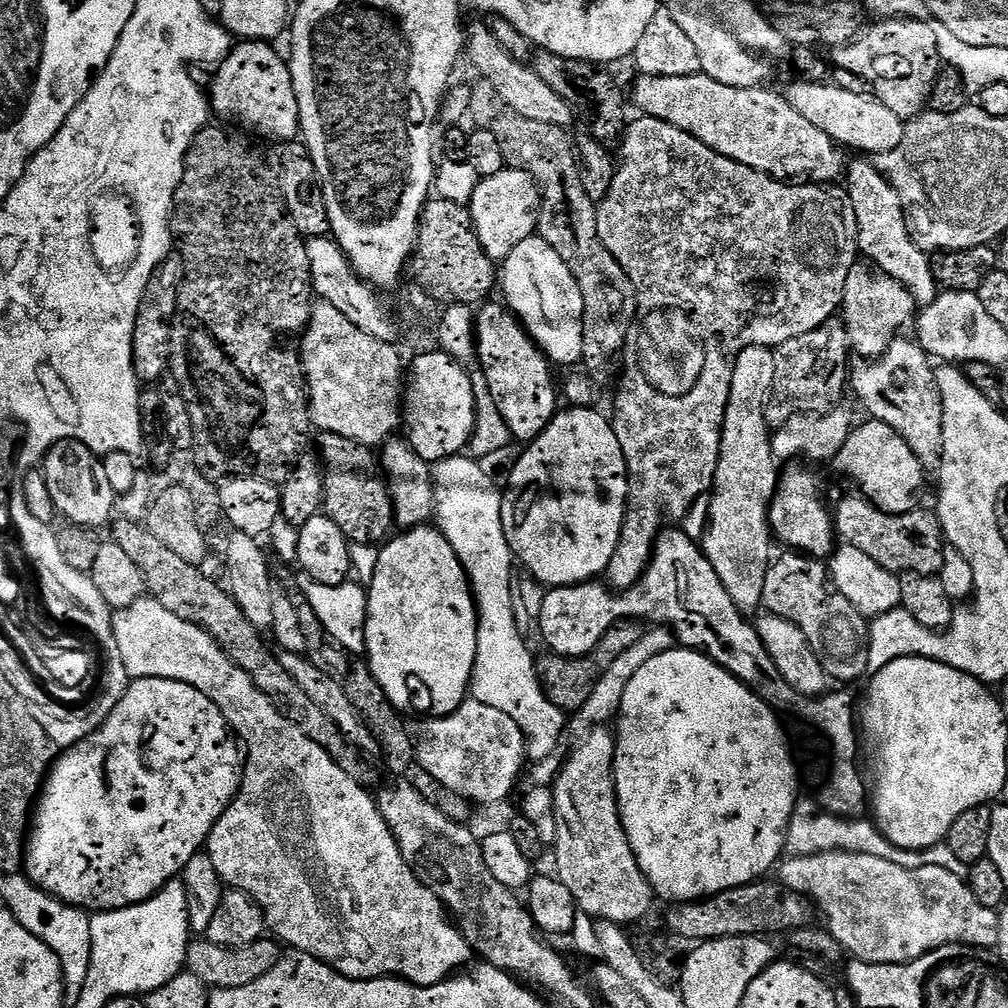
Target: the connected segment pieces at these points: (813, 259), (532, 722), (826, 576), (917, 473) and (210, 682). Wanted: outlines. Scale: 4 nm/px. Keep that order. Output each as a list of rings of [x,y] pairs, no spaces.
[[[643,114],[637,117],[637,120],[633,124],[631,121],[622,133],[622,139],[618,144],[620,156],[618,154],[618,163],[615,165],[609,192],[598,204],[596,210],[598,238],[602,238],[606,250],[614,254],[618,266],[626,270],[630,282],[636,288],[636,320],[628,330],[624,348],[630,348],[634,352],[634,362],[638,364],[638,362],[644,362],[638,356],[646,356],[644,352],[648,350],[652,352],[656,348],[680,348],[680,336],[682,336],[682,346],[690,346],[690,388],[686,386],[686,390],[672,390],[668,386],[644,386],[644,378],[642,378],[640,386],[638,388],[634,386],[630,392],[634,396],[628,396],[628,400],[624,402],[617,402],[615,399],[611,401],[612,429],[614,434],[618,434],[618,446],[622,446],[628,471],[628,507],[624,510],[618,546],[614,550],[614,558],[610,558],[610,566],[606,573],[607,583],[616,590],[632,588],[644,576],[648,563],[652,561],[652,549],[656,546],[656,537],[667,525],[664,523],[683,521],[695,500],[711,491],[721,454],[726,402],[730,398],[730,382],[738,354],[743,348],[749,348],[752,344],[775,350],[782,342],[790,342],[790,338],[810,334],[810,330],[818,330],[827,320],[833,319],[841,311],[844,303],[846,278],[853,265],[858,262],[856,219],[848,203],[848,193],[843,187],[776,180],[766,173],[751,169],[750,166],[740,165],[728,157],[723,157],[710,146],[704,145],[698,138],[692,137],[686,130],[680,130],[670,122]]]
[[[468,454],[451,456],[439,460],[431,465],[432,485],[436,488],[435,523],[444,537],[454,546],[454,554],[462,562],[464,572],[468,576],[468,586],[472,589],[472,599],[476,602],[476,633],[478,646],[476,647],[476,661],[472,671],[470,685],[471,699],[482,702],[486,706],[494,706],[502,714],[512,718],[518,730],[524,735],[524,746],[529,761],[535,762],[553,755],[560,744],[560,735],[566,728],[566,714],[554,702],[550,702],[540,684],[540,676],[536,672],[537,657],[532,656],[528,649],[528,640],[518,632],[514,620],[512,564],[514,557],[510,550],[510,542],[506,542],[506,534],[502,526],[502,502],[504,501],[501,489],[496,489],[494,481],[488,477],[479,459]]]
[[[795,550],[785,553],[785,556],[777,555],[766,570],[763,611],[768,611],[769,617],[777,616],[794,622],[794,626],[806,634],[810,650],[814,650],[822,670],[833,681],[860,679],[864,672],[869,671],[869,621],[836,589],[829,569],[819,559],[809,558]]]
[[[871,418],[865,424],[853,427],[846,442],[834,459],[835,466],[841,468],[867,499],[876,505],[878,510],[890,514],[906,514],[918,507],[916,495],[924,484],[926,469],[920,464],[906,444],[888,425]]]
[[[141,598],[128,608],[119,609],[113,615],[111,629],[118,642],[118,650],[122,650],[122,662],[132,680],[166,678],[167,680],[186,682],[190,686],[194,686],[194,690],[202,690],[202,694],[206,694],[206,698],[210,698],[210,702],[214,702],[214,706],[218,706],[218,710],[222,710],[228,727],[232,729],[237,741],[242,745],[240,792],[232,799],[232,805],[225,810],[222,818],[218,818],[216,825],[212,827],[212,832],[208,836],[206,853],[211,862],[214,862],[222,884],[229,889],[246,893],[261,908],[264,912],[265,925],[281,945],[289,944],[292,947],[289,949],[295,950],[297,953],[318,958],[322,963],[329,964],[334,971],[340,972],[351,980],[395,978],[406,980],[418,988],[429,988],[449,979],[463,969],[460,967],[474,956],[473,948],[468,944],[463,931],[451,924],[453,921],[443,902],[413,874],[412,867],[408,865],[406,858],[401,854],[398,842],[394,838],[390,826],[384,820],[379,803],[374,799],[373,793],[371,796],[368,793],[371,791],[365,785],[354,782],[354,778],[350,778],[350,774],[346,774],[346,770],[342,770],[342,766],[338,766],[338,762],[334,762],[334,758],[330,758],[330,754],[326,754],[326,750],[322,750],[322,746],[318,746],[318,742],[310,742],[310,738],[306,738],[306,734],[302,734],[302,730],[298,730],[298,726],[291,724],[274,707],[270,698],[266,698],[266,694],[262,694],[256,689],[256,684],[250,678],[250,674],[243,672],[224,653],[223,648],[208,631],[178,618],[178,614],[170,614],[170,610],[166,610],[166,607],[160,605],[153,598]]]

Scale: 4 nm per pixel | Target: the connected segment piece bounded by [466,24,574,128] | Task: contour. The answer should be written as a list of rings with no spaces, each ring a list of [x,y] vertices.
[[[476,24],[466,36],[466,56],[472,59],[472,64],[476,68],[476,73],[481,79],[490,82],[494,87],[495,93],[502,98],[502,102],[506,103],[506,106],[510,106],[512,110],[517,111],[522,115],[522,118],[533,119],[534,122],[541,122],[547,125],[558,125],[560,127],[569,127],[569,123],[573,123],[574,113],[572,108],[564,99],[558,98],[558,94],[554,93],[554,90],[550,86],[546,85],[546,82],[542,81],[534,74],[532,68],[526,65],[523,61],[510,58],[510,54],[506,54],[506,50],[502,50],[502,46],[498,46],[498,38],[494,38],[491,27]]]

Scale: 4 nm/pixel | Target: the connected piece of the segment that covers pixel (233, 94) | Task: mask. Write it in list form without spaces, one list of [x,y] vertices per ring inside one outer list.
[[[246,40],[237,43],[232,51],[220,61],[215,69],[216,77],[212,80],[210,91],[210,108],[220,116],[229,116],[233,125],[247,130],[253,137],[264,142],[277,140],[277,145],[283,146],[295,141],[301,135],[300,111],[298,98],[294,94],[292,71],[288,69],[288,60],[275,52],[271,43],[262,40]]]

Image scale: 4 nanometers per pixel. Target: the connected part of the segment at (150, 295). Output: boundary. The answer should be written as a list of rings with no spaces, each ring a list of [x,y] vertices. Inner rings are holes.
[[[169,252],[166,259],[159,264],[142,294],[142,302],[138,306],[138,318],[134,322],[134,342],[132,343],[132,361],[136,377],[145,385],[152,386],[159,382],[165,373],[169,371],[170,361],[174,356],[172,346],[172,324],[176,320],[176,294],[180,291],[181,276],[176,266],[177,255]]]

